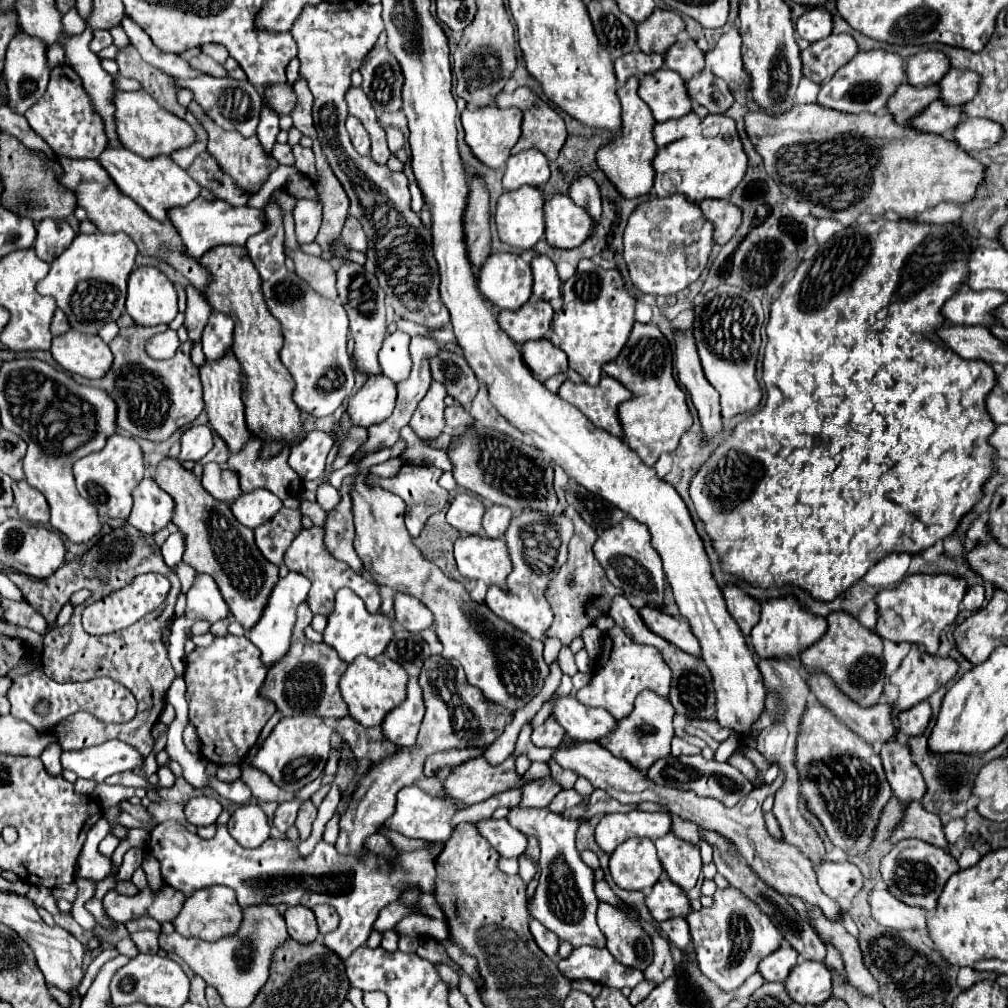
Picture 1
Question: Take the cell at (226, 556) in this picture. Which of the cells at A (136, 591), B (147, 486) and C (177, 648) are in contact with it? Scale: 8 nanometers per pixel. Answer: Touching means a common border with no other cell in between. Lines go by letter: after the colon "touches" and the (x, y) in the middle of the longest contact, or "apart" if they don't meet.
A: apart
B: touches (168, 494)
C: touches (218, 589)

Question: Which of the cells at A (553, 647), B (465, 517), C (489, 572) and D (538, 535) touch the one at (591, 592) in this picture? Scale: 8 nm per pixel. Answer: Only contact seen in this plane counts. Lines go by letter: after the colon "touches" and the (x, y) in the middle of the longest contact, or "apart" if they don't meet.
A: touches (557, 637)
B: apart
C: apart
D: touches (555, 574)

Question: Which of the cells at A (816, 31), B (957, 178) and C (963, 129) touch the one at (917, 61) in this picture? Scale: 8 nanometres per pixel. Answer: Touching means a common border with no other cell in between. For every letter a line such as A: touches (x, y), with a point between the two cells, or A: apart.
A: apart
B: apart
C: apart

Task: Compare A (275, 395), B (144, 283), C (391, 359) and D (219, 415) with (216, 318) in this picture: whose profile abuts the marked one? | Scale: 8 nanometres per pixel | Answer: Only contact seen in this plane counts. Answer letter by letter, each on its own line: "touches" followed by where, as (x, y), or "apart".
A: touches (233, 325)
B: apart
C: apart
D: touches (218, 360)

